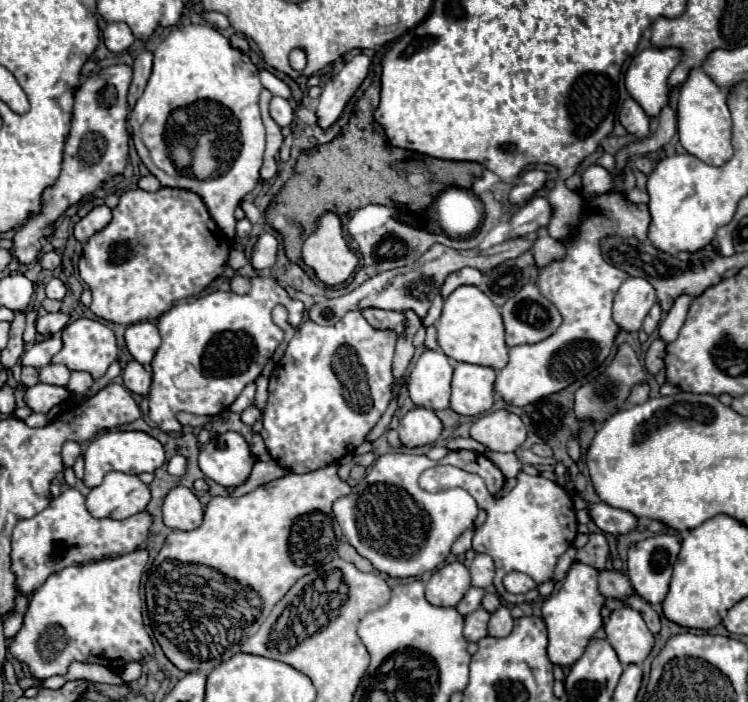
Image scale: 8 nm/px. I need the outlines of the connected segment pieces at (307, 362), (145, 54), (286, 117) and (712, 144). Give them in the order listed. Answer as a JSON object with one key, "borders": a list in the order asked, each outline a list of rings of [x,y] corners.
{"borders":[[[[350,311],[336,325],[328,327],[322,327],[314,321],[304,321],[296,329],[284,357],[276,363],[270,375],[260,435],[272,459],[292,473],[312,473],[352,453],[366,439],[368,431],[376,425],[392,399],[390,385],[394,381],[394,345],[396,335],[392,331],[370,327],[360,311]]],[[[142,51],[136,59],[134,59],[134,75],[132,75],[132,83],[130,83],[130,91],[128,91],[128,107],[132,109],[136,99],[142,95],[146,81],[150,77],[152,71],[152,53],[150,51]]],[[[272,97],[270,115],[280,127],[288,127],[292,123],[292,119],[294,119],[294,109],[292,109],[290,101],[286,101],[282,97]]],[[[690,69],[688,81],[680,89],[676,109],[680,143],[690,155],[696,155],[708,165],[724,165],[728,159],[732,159],[732,119],[726,99],[726,91],[716,87],[716,83],[712,83],[712,79],[708,79],[708,75],[704,75],[702,69]]]]}

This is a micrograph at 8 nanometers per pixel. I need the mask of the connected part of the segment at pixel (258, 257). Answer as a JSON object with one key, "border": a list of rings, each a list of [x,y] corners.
{"border":[[[262,233],[254,245],[252,251],[252,267],[262,271],[262,269],[270,269],[276,263],[276,255],[278,255],[278,239],[274,233]]]}

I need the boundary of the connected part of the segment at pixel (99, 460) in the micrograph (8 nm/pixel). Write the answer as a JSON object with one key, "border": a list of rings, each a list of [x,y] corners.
{"border":[[[106,431],[106,433],[100,433],[94,441],[90,441],[90,445],[84,451],[84,479],[82,481],[86,487],[92,489],[92,487],[98,487],[104,475],[110,471],[120,471],[128,475],[140,475],[144,471],[154,473],[164,463],[166,463],[164,449],[154,437],[140,431]]]}

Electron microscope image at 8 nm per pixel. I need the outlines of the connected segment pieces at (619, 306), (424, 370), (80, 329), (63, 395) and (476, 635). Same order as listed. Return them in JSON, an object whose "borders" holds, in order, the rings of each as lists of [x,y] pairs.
{"borders":[[[[628,277],[614,297],[612,319],[622,331],[638,331],[654,303],[654,287],[646,279]]],[[[426,349],[408,379],[408,393],[416,407],[444,411],[450,405],[450,379],[454,363],[440,351]]],[[[92,319],[70,321],[62,331],[62,341],[64,341],[64,347],[60,353],[56,353],[52,357],[52,363],[66,365],[70,371],[88,371],[94,379],[102,377],[106,373],[108,365],[118,357],[114,333],[110,327],[106,327],[100,321],[92,321]]],[[[36,383],[34,387],[26,389],[24,401],[34,413],[38,413],[38,411],[48,413],[52,407],[66,401],[68,395],[70,393],[64,387],[52,387],[52,385],[46,385],[46,383]]],[[[482,607],[472,611],[466,617],[466,623],[464,623],[464,637],[466,637],[466,641],[478,643],[480,639],[484,639],[488,635],[488,619],[490,619],[490,613],[484,611]]]]}

